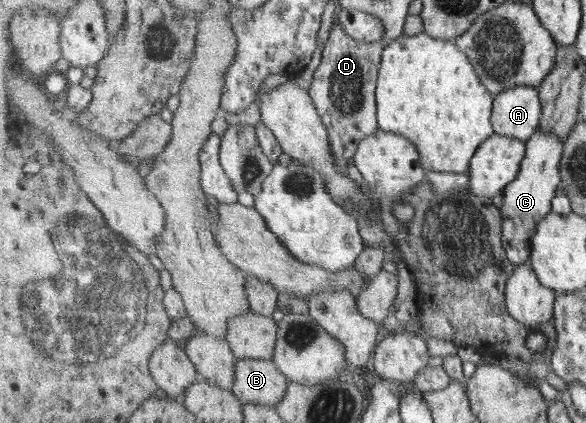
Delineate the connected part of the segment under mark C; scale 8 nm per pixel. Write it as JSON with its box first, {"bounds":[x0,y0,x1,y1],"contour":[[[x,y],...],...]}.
{"bounds":[501,129,564,265],"contour":[[[539,129],[527,141],[527,155],[521,172],[504,190],[501,211],[503,216],[503,243],[507,256],[516,265],[524,265],[531,259],[531,239],[536,235],[539,221],[553,211],[553,199],[562,183],[560,164],[564,153],[564,139]]]}

